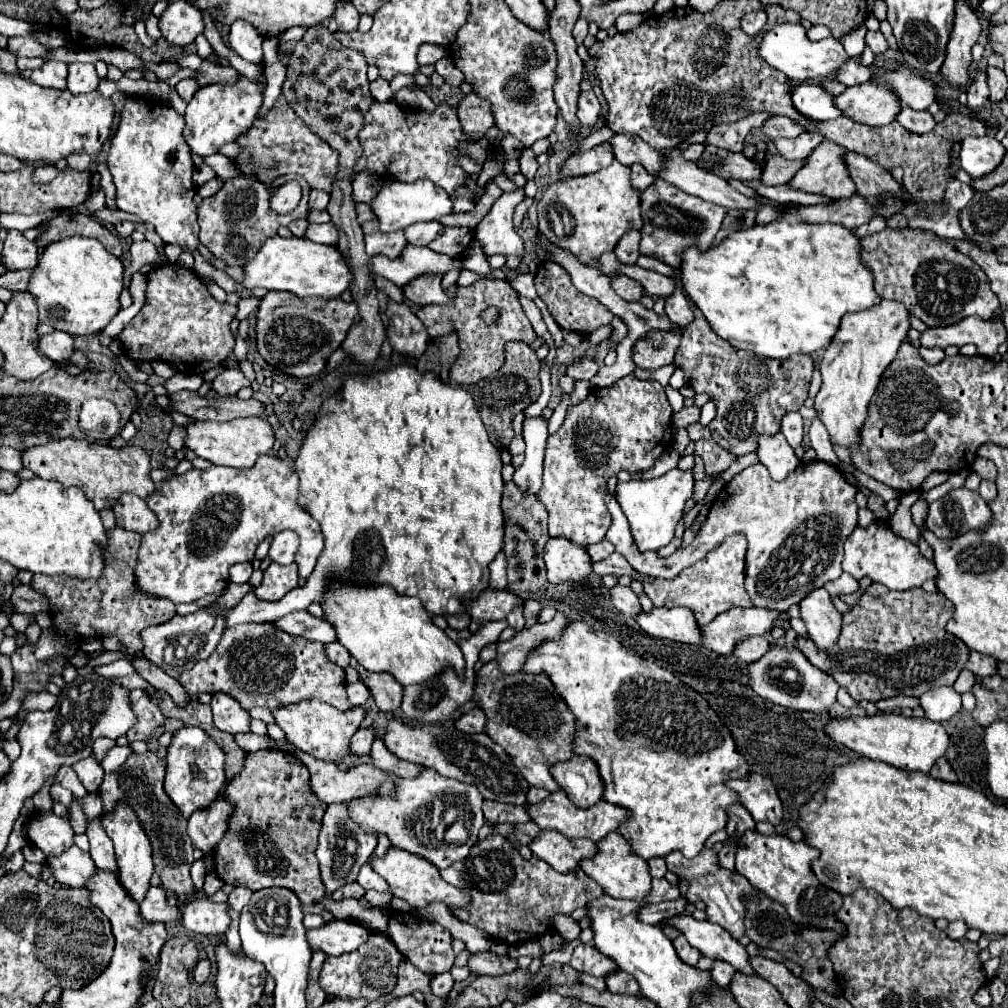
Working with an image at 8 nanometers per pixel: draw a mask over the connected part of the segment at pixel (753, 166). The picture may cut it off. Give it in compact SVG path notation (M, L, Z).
M705 145L703 155L697 161L699 167L723 177L723 179L741 179L747 183L755 183L763 175L763 167L745 157L743 153L733 153L727 149L719 149L715 145Z

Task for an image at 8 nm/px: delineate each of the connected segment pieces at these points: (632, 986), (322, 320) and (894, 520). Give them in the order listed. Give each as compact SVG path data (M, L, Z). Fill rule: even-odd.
M617 971L615 975L609 975L607 979L607 987L611 993L621 993L621 995L641 995L639 985L635 983L633 975L627 975L625 971Z
M269 291L259 305L257 313L257 349L261 357L275 369L293 377L315 377L323 373L323 367L331 353L339 349L349 327L355 323L355 315L349 315L349 303L343 299L319 299L319 297L297 297L287 291Z
M919 491L903 493L901 503L899 503L899 507L897 507L897 511L895 511L895 515L891 517L891 523L889 523L889 527L891 527L891 531L893 531L895 535L907 539L907 541L913 543L913 545L919 545L919 537L921 537L921 529L913 523L911 511L909 511L911 505L913 505L917 499L919 499Z

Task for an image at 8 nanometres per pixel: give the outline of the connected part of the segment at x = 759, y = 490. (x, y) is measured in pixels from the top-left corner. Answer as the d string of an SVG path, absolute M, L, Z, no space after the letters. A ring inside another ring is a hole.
M823 461L801 463L801 467L783 483L771 481L767 467L757 463L737 473L719 491L705 525L687 549L675 551L671 557L659 557L655 551L639 551L629 531L629 523L611 493L607 493L607 509L612 518L607 541L613 543L617 553L621 553L633 569L645 575L675 579L679 571L703 559L727 537L741 533L749 541L745 589L753 607L787 611L791 605L801 603L811 591L821 589L827 581L833 581L843 573L843 543L857 527L859 507L855 503L855 493L855 487L845 481L843 473Z

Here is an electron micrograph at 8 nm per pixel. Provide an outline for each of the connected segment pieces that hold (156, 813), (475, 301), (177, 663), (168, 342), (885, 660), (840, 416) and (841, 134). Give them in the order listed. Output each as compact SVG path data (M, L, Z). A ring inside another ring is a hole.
M133 753L127 763L121 767L119 773L111 773L103 777L103 783L99 787L99 797L103 799L103 813L113 811L117 801L125 801L127 805L135 807L135 813L139 815L139 821L143 823L151 845L153 845L153 863L155 873L161 877L161 883L167 891L175 893L177 897L189 897L193 899L197 895L197 889L191 879L191 865L195 861L193 857L193 845L187 835L187 819L179 813L175 803L169 799L169 795L163 789L165 779L165 761L159 759L155 753L137 755Z
M473 239L471 245L467 247L465 267L469 271L475 271L481 279L477 283L473 283L471 287L457 287L457 299L451 305L447 305L447 307L425 305L419 309L417 317L423 321L423 325L431 337L445 335L453 327L457 329L459 341L461 341L461 355L451 365L449 377L459 385L473 385L473 383L489 377L493 371L497 371L503 365L503 347L507 341L525 341L531 345L535 341L535 331L523 313L523 307L519 303L519 293L509 285L509 281L507 279L491 279L487 275L493 269L487 263L487 255L483 253L483 247L477 239ZM489 305L495 305L501 309L499 323L495 323L491 327L487 327L479 319L479 311L487 309Z
M229 583L227 589L223 591L223 595L215 603L211 603L209 607L197 609L195 613L185 615L185 617L175 615L173 619L169 619L161 625L147 627L147 631L143 631L143 641L145 641L143 657L147 657L151 663L155 663L163 671L167 671L167 675L171 675L171 677L177 677L181 671L191 669L197 661L207 659L215 651L215 647L223 635L225 615L219 613L219 609L231 611L251 591L253 591L253 585L249 585L249 583L241 583L241 585ZM195 635L199 637L199 643L195 643Z
M175 263L151 269L147 277L147 295L143 309L117 337L123 343L125 355L133 361L167 361L179 373L203 375L205 371L221 365L235 347L231 321L237 307L219 303L201 283Z
M871 583L871 587L867 587L867 591L861 595L859 603L843 615L843 631L839 643L831 651L817 651L809 639L801 637L797 639L797 647L815 667L835 675L835 681L847 687L855 701L879 701L895 695L921 697L931 687L953 685L969 661L969 647L945 631L945 625L953 613L955 605L941 593L927 593L923 589L887 591L887 587L881 583Z
M883 299L881 305L875 305L867 311L843 317L843 327L839 327L839 335L835 335L831 347L827 347L827 351L823 353L823 361L819 365L823 385L815 395L817 417L827 427L833 445L841 445L845 449L859 447L861 427L869 415L869 401L877 391L883 371L895 359L899 345L911 329L909 319L911 315L907 307L889 299Z
M951 113L945 117L945 121L935 125L935 131L927 135L917 135L907 129L903 129L897 121L883 125L883 127L867 127L859 121L853 121L849 117L839 117L827 123L815 123L809 127L809 131L817 131L823 137L831 139L833 143L863 153L871 161L883 165L885 169L893 167L903 167L905 175L905 189L915 197L923 201L939 201L945 195L947 183L957 177L957 171L961 169L959 163L959 151L961 151L961 141L963 137L971 135L985 135L987 127L979 119L973 119L969 115L959 115Z

